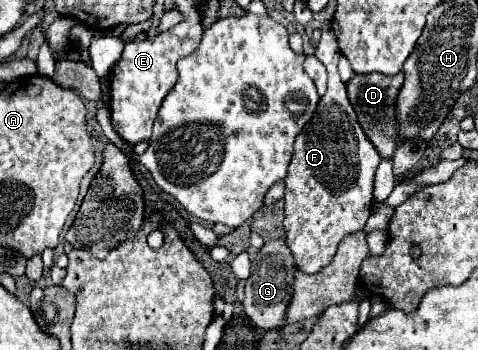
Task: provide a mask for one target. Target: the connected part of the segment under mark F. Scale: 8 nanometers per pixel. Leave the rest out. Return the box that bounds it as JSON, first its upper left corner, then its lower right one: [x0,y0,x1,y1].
[284,19,380,273]

